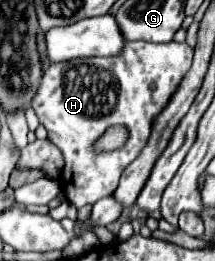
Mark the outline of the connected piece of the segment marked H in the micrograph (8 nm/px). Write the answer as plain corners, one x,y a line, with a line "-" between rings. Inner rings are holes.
129,42
117,58
75,58
47,68
31,108
47,128
49,140
65,158
59,184
75,208
95,204
99,198
111,196
117,190
123,168
145,148
155,118
177,92
191,68
191,58
193,48
189,44
-
111,126
127,128
129,138
125,146
111,152
95,150
95,142

